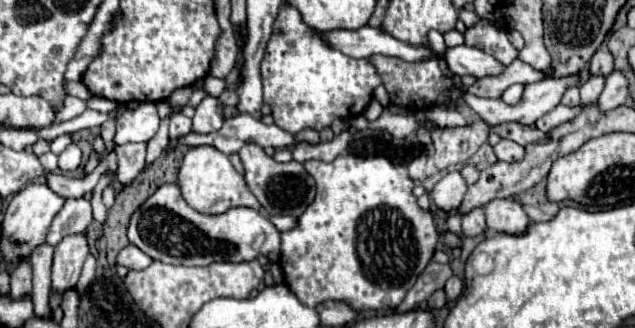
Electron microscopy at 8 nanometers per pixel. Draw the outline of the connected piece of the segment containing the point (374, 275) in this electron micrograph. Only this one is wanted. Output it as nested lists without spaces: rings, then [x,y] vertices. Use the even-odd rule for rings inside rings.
[[[341,155],[331,163],[307,161],[305,169],[317,183],[317,197],[299,217],[299,225],[283,233],[281,269],[287,287],[305,303],[315,307],[321,301],[343,301],[355,311],[395,309],[413,287],[419,273],[431,261],[439,233],[429,211],[421,209],[413,197],[413,181],[403,165],[393,165],[385,157]]]

